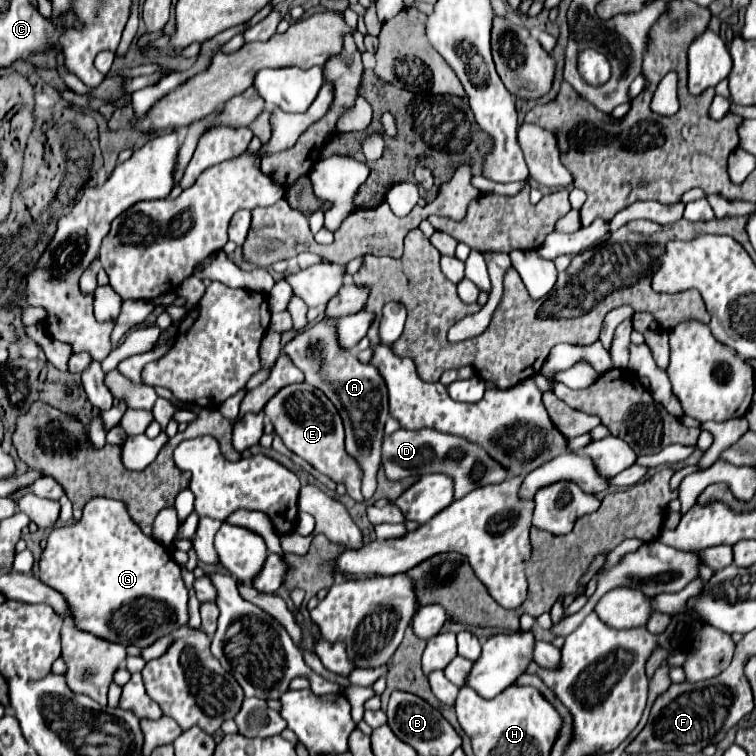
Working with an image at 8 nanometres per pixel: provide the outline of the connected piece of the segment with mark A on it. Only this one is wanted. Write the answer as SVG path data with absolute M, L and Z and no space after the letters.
M321 319L317 325L299 331L287 345L285 353L293 359L297 369L305 373L305 383L319 387L337 407L345 425L345 449L353 455L363 469L363 497L369 501L377 487L377 469L381 463L383 427L389 415L387 387L377 367L363 365L353 351L341 349L335 335L337 319Z

